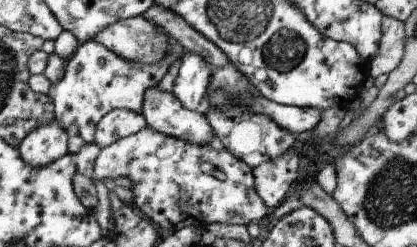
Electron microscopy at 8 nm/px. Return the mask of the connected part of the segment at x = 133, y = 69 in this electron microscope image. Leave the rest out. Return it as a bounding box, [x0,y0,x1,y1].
[47,38,182,155]

